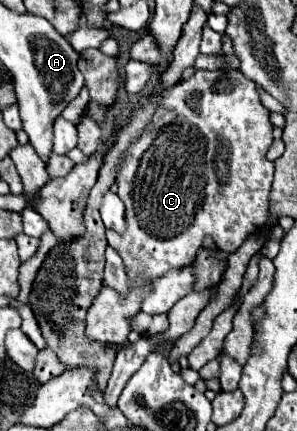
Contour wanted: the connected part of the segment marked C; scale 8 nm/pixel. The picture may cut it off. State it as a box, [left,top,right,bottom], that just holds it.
[85,69,275,345]

